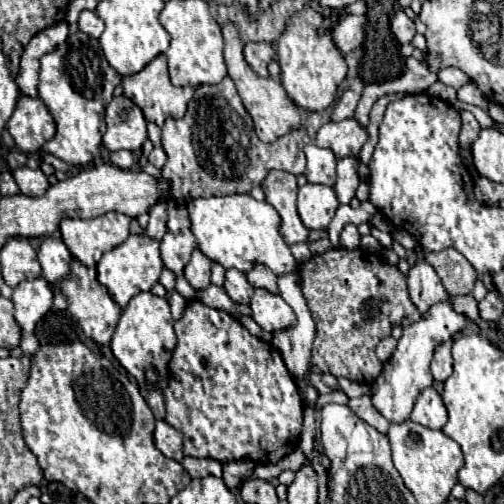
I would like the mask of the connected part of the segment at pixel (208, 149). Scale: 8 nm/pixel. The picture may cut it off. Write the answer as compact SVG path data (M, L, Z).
M229 76L219 84L197 86L185 116L181 120L165 120L161 130L163 150L167 152L167 164L161 174L171 182L173 198L181 204L189 204L199 196L249 194L271 170L285 170L291 174L305 172L303 146L309 142L307 130L297 128L277 138L275 144L261 142Z

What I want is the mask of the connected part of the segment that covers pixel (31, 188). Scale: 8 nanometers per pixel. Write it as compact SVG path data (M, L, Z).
M23 166L23 168L17 168L13 172L13 176L19 184L21 194L25 194L25 196L41 196L49 188L49 180L41 170L31 170L31 168Z

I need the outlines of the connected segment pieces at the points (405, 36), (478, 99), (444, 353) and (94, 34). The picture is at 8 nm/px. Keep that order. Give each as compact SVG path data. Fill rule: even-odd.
M397 10L393 22L391 22L391 30L395 34L395 38L401 42L401 44L407 44L413 40L415 36L415 24L411 18L407 18L407 14L403 10Z
M469 82L469 84L461 86L461 88L457 90L457 98L459 98L461 102L465 102L465 104L475 104L475 106L487 110L487 100L485 100L485 96L481 94L481 90L477 88L475 82Z
M445 342L437 348L435 358L431 362L431 372L435 382L445 382L453 372L453 358L451 358L451 342Z
M83 10L79 14L79 30L89 34L91 38L99 38L103 32L103 20L93 10Z

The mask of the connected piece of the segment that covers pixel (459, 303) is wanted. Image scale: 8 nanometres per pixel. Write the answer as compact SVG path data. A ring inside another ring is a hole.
M467 294L467 296L457 296L457 298L453 298L453 306L455 306L455 310L457 312L461 312L461 314L465 314L467 318L471 318L471 320L477 320L477 316L479 316L479 308L477 308L477 300L471 296L471 294Z

